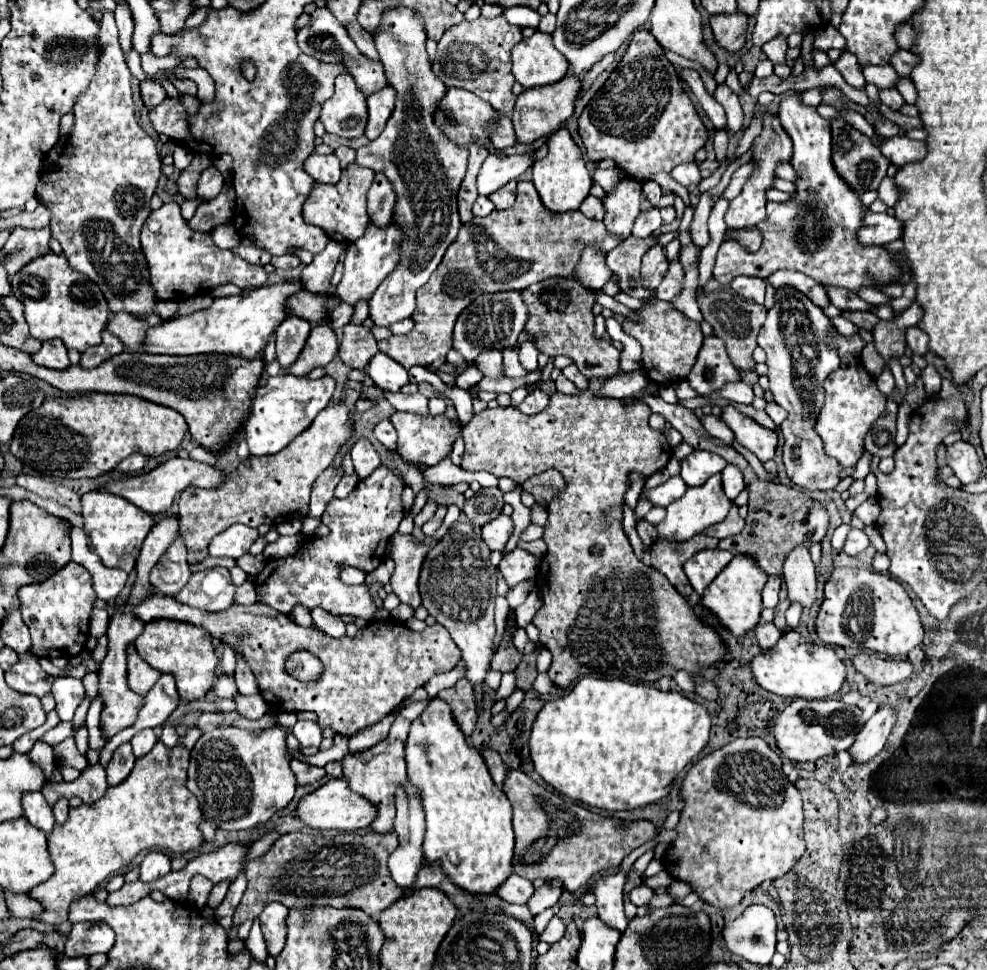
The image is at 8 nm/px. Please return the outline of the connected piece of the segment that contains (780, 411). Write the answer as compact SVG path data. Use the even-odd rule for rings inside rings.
M768 402L766 404L766 414L780 426L782 422L784 422L784 418L786 418L786 412L784 412L784 408L780 408L776 402Z

